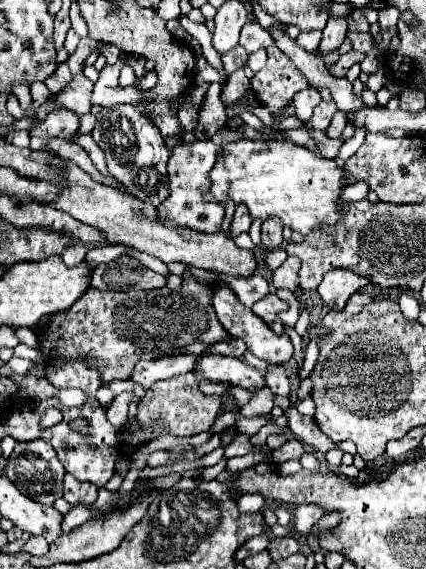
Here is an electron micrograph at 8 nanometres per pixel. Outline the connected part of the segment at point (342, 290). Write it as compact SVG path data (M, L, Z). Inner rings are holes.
M332 269L318 285L318 295L330 309L340 311L348 297L366 285L366 277L358 277L358 273L350 273L348 269Z

